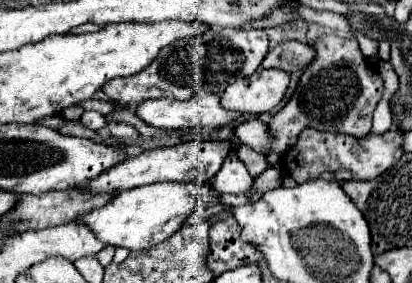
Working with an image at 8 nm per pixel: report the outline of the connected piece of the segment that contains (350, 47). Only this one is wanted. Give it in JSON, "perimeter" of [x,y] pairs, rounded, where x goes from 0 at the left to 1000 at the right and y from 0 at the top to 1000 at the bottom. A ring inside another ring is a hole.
{"perimeter":[[[786,124],[762,152],[767,208],[743,237],[728,293],[689,385],[680,385],[650,435],[665,505],[660,541],[684,548],[718,505],[723,470],[738,449],[777,463],[816,463],[879,491],[903,456],[903,399],[927,343],[927,272],[913,230],[903,230],[869,166],[864,138],[830,138]]]}

